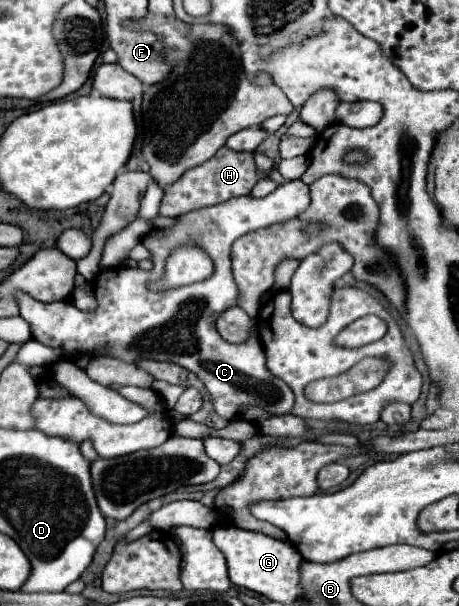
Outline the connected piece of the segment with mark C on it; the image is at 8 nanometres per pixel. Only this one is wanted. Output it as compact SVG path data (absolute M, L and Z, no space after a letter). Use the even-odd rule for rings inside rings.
M291 180L259 200L251 196L241 196L211 208L189 212L185 216L179 216L179 224L171 226L169 230L149 234L143 240L143 244L153 252L151 272L139 268L107 270L109 288L105 284L105 272L99 274L99 284L95 286L95 298L99 302L99 308L95 312L81 312L69 300L43 304L19 292L17 300L21 316L31 324L31 336L35 340L47 346L73 352L75 356L91 354L99 346L109 344L111 356L121 358L125 362L153 358L181 364L183 368L195 372L203 380L207 392L213 396L215 410L225 420L237 418L239 410L247 404L259 406L271 414L289 414L293 410L295 396L283 380L269 372L259 336L251 332L245 344L229 344L217 334L215 316L219 316L227 308L237 306L239 300L239 290L231 274L231 244L239 236L249 234L257 228L267 228L275 222L285 222L291 216L301 214L307 206L309 186L301 180ZM185 244L195 244L209 252L213 260L213 274L207 280L193 282L181 288L151 292L147 284L163 278L167 256ZM113 288L115 300L109 300L109 292Z

